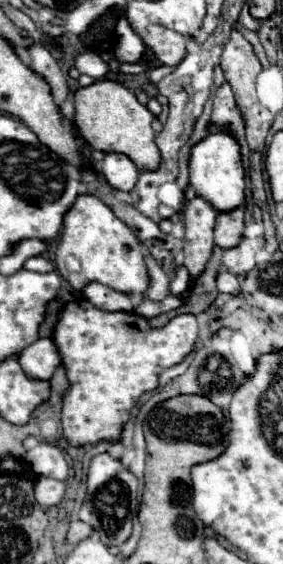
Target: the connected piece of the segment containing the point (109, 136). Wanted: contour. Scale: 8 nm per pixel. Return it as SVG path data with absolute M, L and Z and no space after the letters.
M99 79L87 87L79 87L73 95L75 101L75 125L93 149L103 153L123 153L141 171L157 169L159 149L155 145L155 133L151 129L153 113L139 103L139 99L119 81Z

